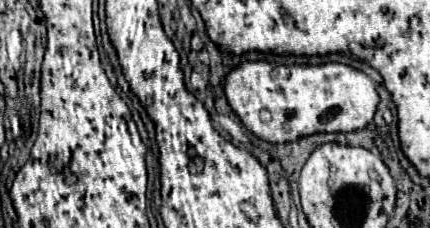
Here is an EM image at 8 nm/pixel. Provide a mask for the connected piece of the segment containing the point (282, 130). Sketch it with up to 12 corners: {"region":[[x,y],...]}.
{"region":[[243,62],[225,80],[257,138],[363,130],[373,80],[345,64]]}

